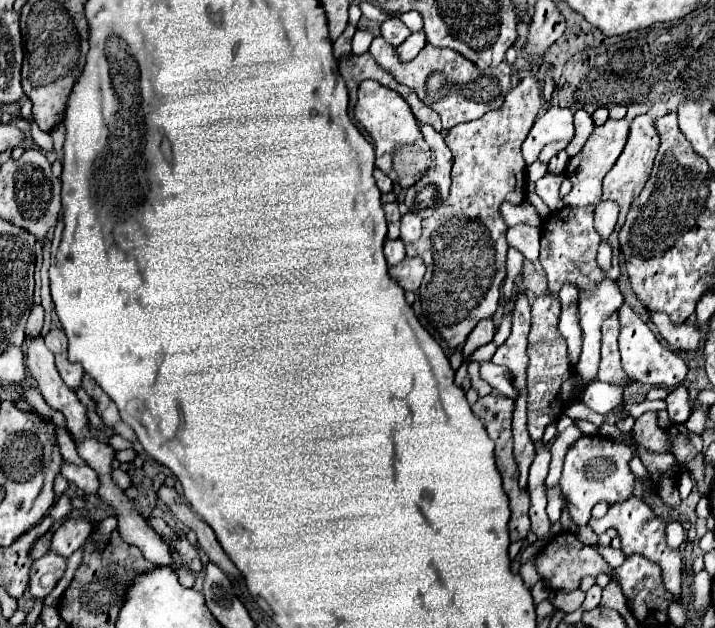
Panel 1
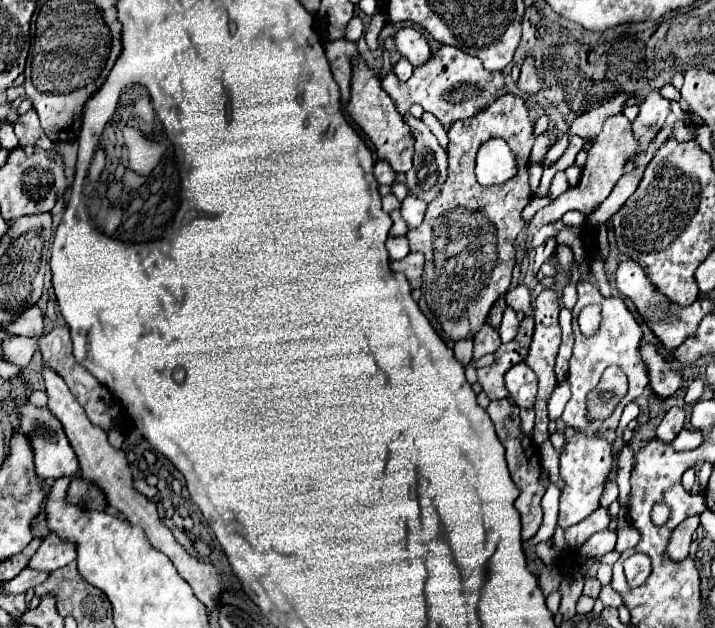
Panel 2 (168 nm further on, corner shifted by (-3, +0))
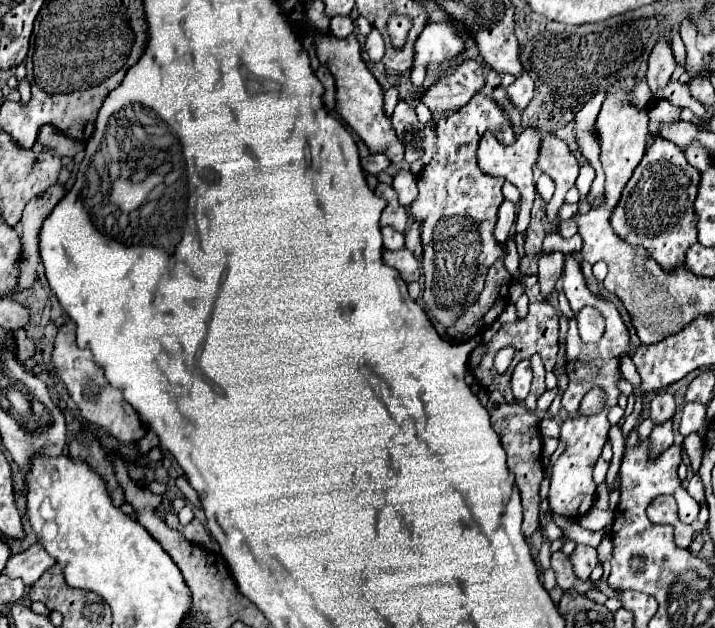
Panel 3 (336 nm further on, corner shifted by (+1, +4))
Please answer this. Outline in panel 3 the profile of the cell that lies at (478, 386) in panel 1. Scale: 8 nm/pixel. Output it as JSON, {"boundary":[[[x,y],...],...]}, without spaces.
{"boundary":[[[536,301],[536,303],[530,303],[528,315],[526,315],[526,317],[518,319],[516,323],[504,323],[504,325],[500,327],[500,331],[490,339],[490,343],[480,343],[480,345],[470,353],[470,371],[472,371],[472,375],[474,375],[478,381],[480,381],[480,359],[494,359],[496,353],[498,353],[502,347],[510,345],[508,339],[512,339],[512,347],[515,349],[514,359],[512,359],[506,373],[500,375],[498,387],[496,387],[496,389],[504,393],[504,399],[506,399],[508,403],[512,403],[512,401],[515,400],[512,391],[510,391],[510,371],[514,370],[518,361],[530,359],[534,353],[540,353],[542,359],[544,359],[546,369],[548,369],[548,371],[554,369],[556,353],[558,353],[558,315],[556,315],[554,307],[552,307],[548,301]]]}

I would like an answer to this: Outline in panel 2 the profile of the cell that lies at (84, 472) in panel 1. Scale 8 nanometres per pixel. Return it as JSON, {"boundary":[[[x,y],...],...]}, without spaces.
{"boundary":[[[30,401],[18,403],[18,415],[20,415],[20,433],[26,435],[30,439],[32,451],[34,451],[34,467],[36,467],[36,475],[40,479],[58,479],[58,477],[74,477],[80,469],[78,465],[78,457],[74,453],[74,449],[70,447],[66,433],[62,429],[62,423],[46,409],[46,407],[36,407]]]}

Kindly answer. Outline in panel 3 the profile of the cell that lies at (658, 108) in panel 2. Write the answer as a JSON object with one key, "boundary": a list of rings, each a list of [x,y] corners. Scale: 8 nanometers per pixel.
{"boundary":[[[658,39],[656,47],[652,49],[652,55],[648,59],[648,73],[646,73],[646,83],[650,87],[648,107],[652,107],[656,101],[660,101],[658,91],[668,85],[674,69],[676,69],[676,63],[674,63],[674,55],[670,51],[670,45],[666,43],[666,39]]]}

